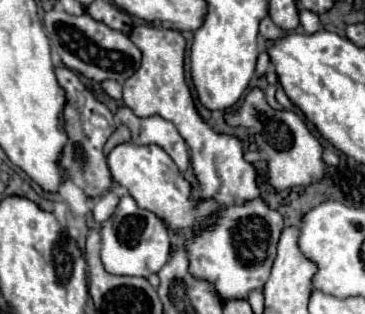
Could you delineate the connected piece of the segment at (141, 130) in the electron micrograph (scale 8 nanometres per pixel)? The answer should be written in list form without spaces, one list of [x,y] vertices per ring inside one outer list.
[[[126,106],[118,108],[118,118],[122,124],[126,124],[132,132],[132,142],[134,144],[156,144],[160,146],[178,166],[180,172],[186,172],[190,166],[190,156],[184,138],[178,134],[176,126],[160,116],[150,116],[150,118],[138,118],[128,110]]]

